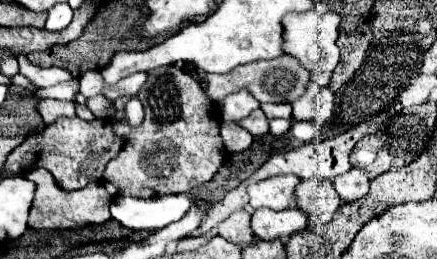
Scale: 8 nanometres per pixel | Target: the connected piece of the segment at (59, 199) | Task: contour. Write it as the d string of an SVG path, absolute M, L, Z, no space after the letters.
M33 169L25 173L25 177L37 183L35 201L33 201L31 215L29 215L29 227L33 229L53 229L53 227L55 229L75 229L81 225L99 225L111 219L111 213L109 213L111 195L103 189L101 183L91 183L83 189L67 193L65 189L59 189L55 177L51 177L47 169Z

